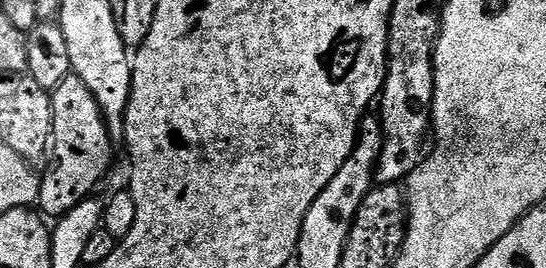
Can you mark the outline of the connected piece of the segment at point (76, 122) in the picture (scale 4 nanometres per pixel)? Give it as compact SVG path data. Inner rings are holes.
M72 72L68 74L64 83L60 83L60 87L50 93L50 102L54 120L53 160L41 174L38 205L47 218L60 219L72 211L72 207L91 196L95 192L94 188L105 179L115 146L110 140L110 132L106 130L102 108L96 99L92 99L92 91L84 87L84 79Z

